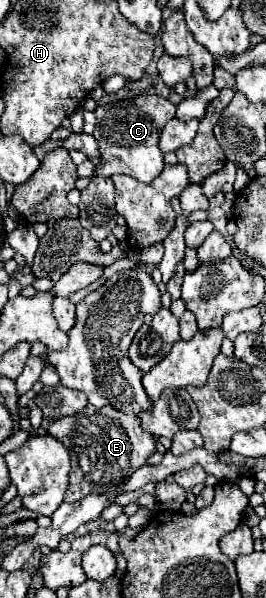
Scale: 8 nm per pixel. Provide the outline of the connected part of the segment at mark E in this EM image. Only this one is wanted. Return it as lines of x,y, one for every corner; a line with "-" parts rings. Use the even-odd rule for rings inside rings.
87,405
77,415
53,421
47,433
59,439
71,455
69,487
65,491
67,503
77,503
91,493
119,491
119,487
123,487
123,483
127,481
127,475
131,475
131,471
137,471
137,467
143,467
147,457
157,451
155,439
151,433
143,431
141,419
119,413
113,407
95,409

